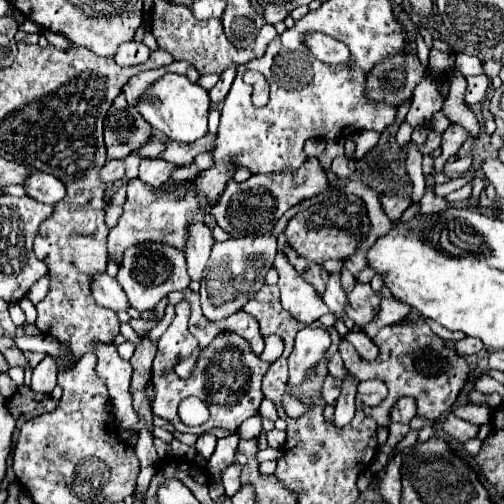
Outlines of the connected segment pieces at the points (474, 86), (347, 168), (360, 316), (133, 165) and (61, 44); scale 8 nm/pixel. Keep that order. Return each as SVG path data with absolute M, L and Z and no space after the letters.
M478 75L478 77L466 77L468 81L468 87L466 87L466 93L464 93L464 101L468 105L474 105L474 103L480 103L486 89L488 89L488 77L486 75Z
M334 157L334 161L332 161L332 171L338 175L338 177L348 177L352 171L354 171L354 161L350 161L350 159L346 159L346 157Z
M356 285L348 293L346 313L358 327L364 327L366 323L370 323L376 317L378 309L380 309L380 299L382 299L382 295L374 293L370 289L370 285Z
M132 153L128 159L124 159L126 163L126 179L136 179L138 177L138 165L144 157L138 155L138 153Z
M44 31L44 37L48 39L50 45L54 45L58 49L70 49L70 45L72 45L72 41L68 41L66 37L62 37L58 33L52 33L52 31Z

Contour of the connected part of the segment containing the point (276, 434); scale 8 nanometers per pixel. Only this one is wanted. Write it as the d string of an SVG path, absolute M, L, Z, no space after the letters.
M272 429L272 431L266 433L266 439L268 439L268 445L272 449L280 449L284 445L284 441L286 441L286 433L278 431L278 429Z

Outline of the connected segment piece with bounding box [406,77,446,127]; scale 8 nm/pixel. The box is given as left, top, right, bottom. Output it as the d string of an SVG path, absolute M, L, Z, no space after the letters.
M424 77L414 89L412 107L406 115L406 123L416 127L416 125L422 125L422 123L430 121L430 117L442 107L444 101L446 101L446 95L440 93L438 81L432 81L430 77Z

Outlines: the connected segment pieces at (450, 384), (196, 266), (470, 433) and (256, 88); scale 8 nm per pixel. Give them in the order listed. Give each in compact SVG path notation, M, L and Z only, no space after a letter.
M402 319L394 325L382 327L378 331L378 347L380 355L374 361L366 361L356 353L356 349L346 339L340 341L338 351L344 359L346 379L342 381L342 391L334 407L333 422L336 427L344 427L353 419L357 386L361 379L380 379L386 383L388 387L386 401L382 401L382 405L367 408L367 415L376 421L378 427L388 427L392 423L390 411L400 397L416 399L418 415L426 419L438 419L444 413L448 413L456 403L456 397L466 385L470 371L474 367L470 361L466 361L466 357L458 355L454 347L448 347L444 339L434 335L424 319L418 319L414 323Z
M200 221L190 223L186 231L188 231L188 239L184 247L184 257L188 263L188 275L192 281L200 281L204 265L210 255L210 245L214 243L214 239L210 235L210 229Z
M450 413L450 417L444 421L442 429L444 429L444 433L446 433L448 437L452 437L452 439L464 443L464 441L468 441L468 439L474 439L480 427L474 425L474 423L468 423L468 421L460 419L460 417L456 417L454 413Z
M246 71L244 73L246 83L252 87L252 103L256 107L264 107L268 103L268 83L258 71Z

